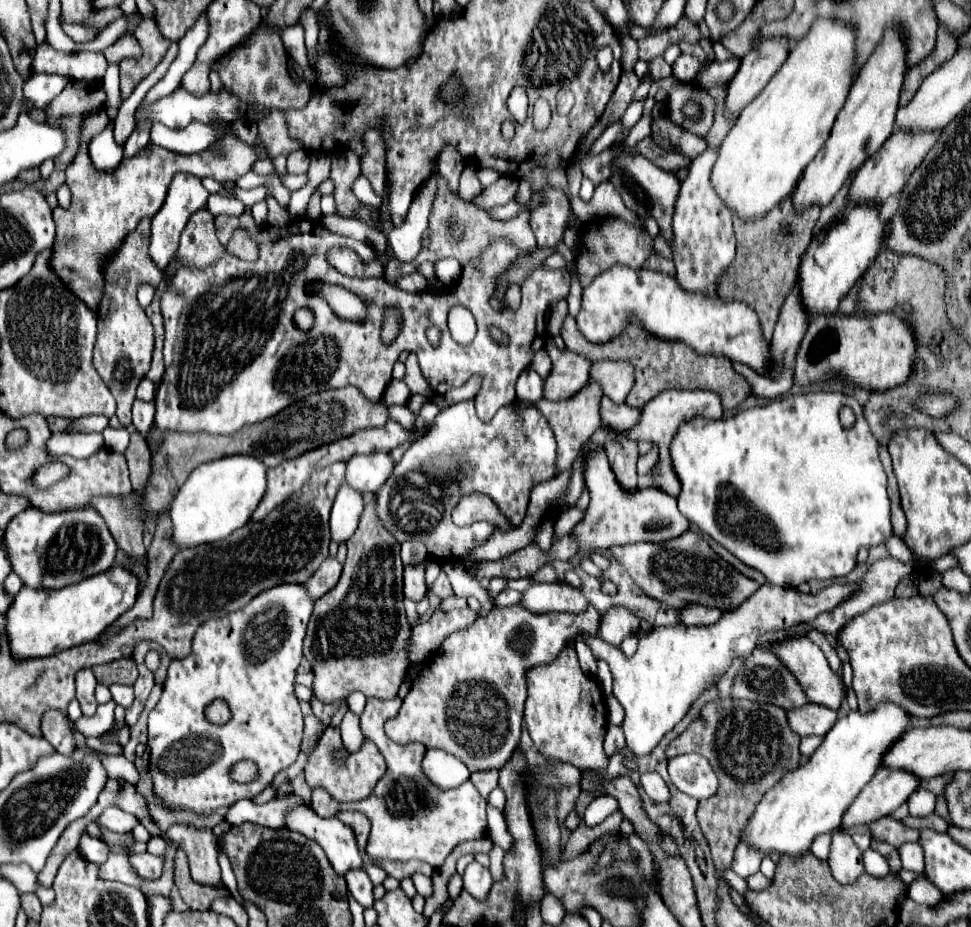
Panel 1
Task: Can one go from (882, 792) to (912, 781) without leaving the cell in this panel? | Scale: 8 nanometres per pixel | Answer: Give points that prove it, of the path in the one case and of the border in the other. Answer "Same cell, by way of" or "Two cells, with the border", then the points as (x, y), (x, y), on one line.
Same cell, by way of (896, 780)

